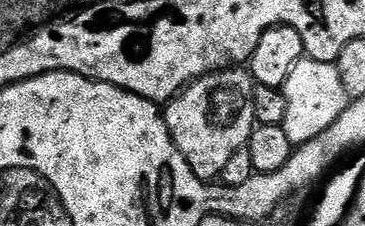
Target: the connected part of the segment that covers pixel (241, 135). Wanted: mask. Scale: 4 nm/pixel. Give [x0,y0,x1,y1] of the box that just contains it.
[162,69,257,179]

